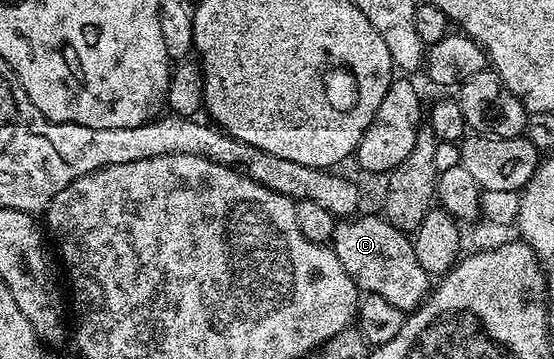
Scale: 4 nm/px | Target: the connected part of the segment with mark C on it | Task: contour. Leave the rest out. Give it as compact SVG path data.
M356 215L339 222L332 236L330 248L336 252L346 275L364 293L382 295L404 314L409 314L427 300L432 281L416 259L413 238L393 227L383 216Z

